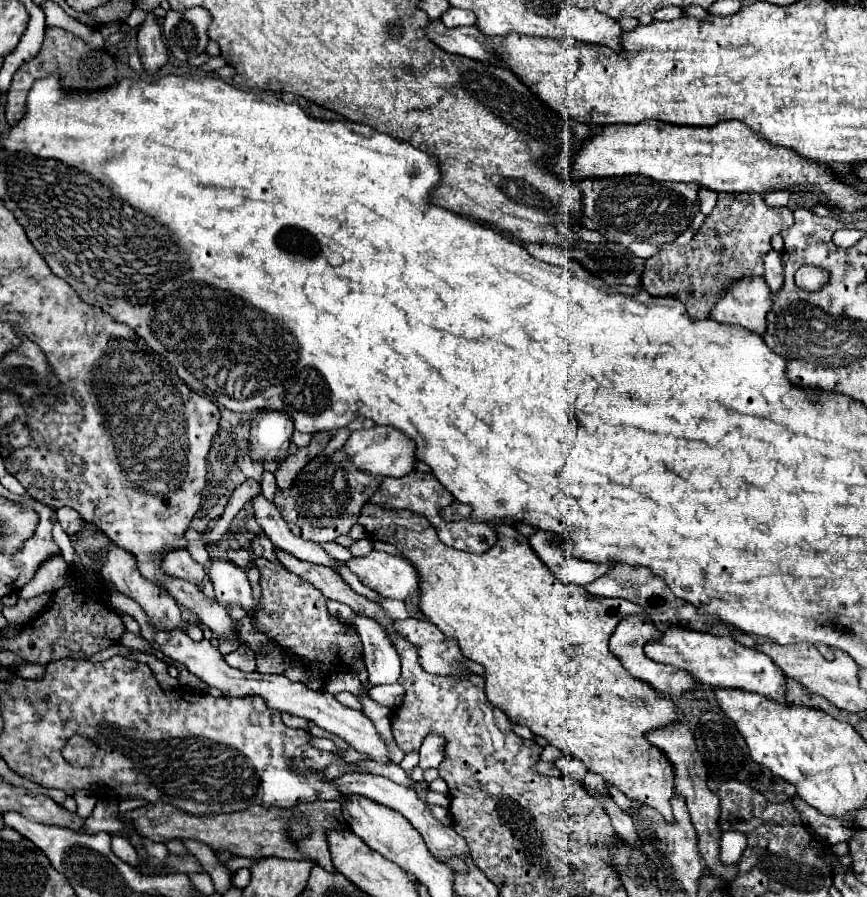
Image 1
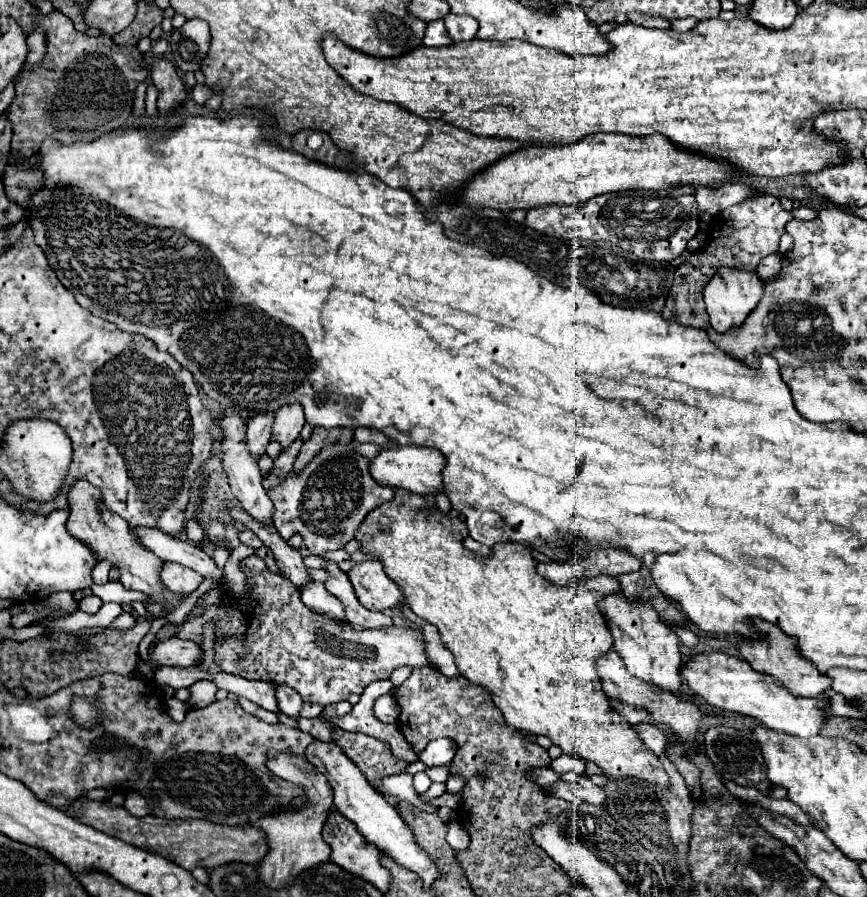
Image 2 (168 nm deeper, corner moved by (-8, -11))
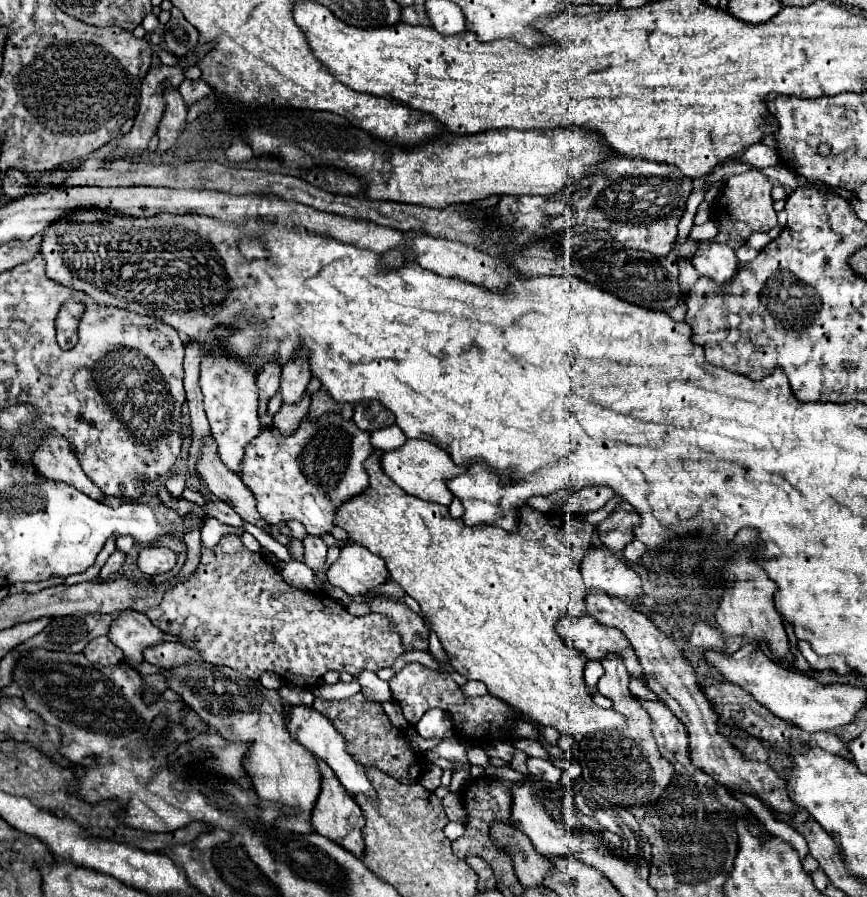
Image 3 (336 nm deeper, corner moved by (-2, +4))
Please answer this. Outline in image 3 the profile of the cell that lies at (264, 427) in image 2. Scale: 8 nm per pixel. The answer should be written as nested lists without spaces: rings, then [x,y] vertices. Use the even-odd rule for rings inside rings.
[[[268,364],[268,366],[262,366],[262,374],[258,374],[258,388],[260,388],[260,398],[262,400],[270,400],[276,390],[278,390],[278,384],[280,384],[280,368],[278,364]]]

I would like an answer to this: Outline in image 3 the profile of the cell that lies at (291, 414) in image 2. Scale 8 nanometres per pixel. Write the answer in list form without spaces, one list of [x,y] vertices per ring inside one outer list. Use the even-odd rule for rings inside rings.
[[[300,356],[298,360],[290,360],[286,368],[282,368],[282,380],[280,380],[280,392],[284,402],[298,402],[310,382],[310,364],[306,364],[306,356]]]

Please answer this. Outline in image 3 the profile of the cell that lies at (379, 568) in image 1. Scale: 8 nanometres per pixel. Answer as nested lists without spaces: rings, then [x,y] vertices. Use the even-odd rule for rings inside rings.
[[[352,544],[340,550],[338,560],[326,572],[332,586],[342,588],[346,594],[366,594],[366,590],[376,588],[386,582],[388,570],[380,556],[372,554],[368,548]]]

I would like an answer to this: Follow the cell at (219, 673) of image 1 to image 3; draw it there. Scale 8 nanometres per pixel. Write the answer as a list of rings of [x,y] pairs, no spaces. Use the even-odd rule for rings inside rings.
[[[126,610],[122,612],[108,630],[108,638],[122,650],[125,663],[131,668],[136,668],[142,663],[142,650],[152,644],[162,642],[162,630],[158,630],[142,612]]]

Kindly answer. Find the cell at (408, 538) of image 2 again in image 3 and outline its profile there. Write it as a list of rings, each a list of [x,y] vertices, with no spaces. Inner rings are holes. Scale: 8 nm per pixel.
[[[374,450],[374,454],[370,454],[370,460],[366,460],[366,472],[368,472],[368,478],[370,478],[370,484],[366,488],[366,492],[360,492],[358,496],[350,498],[342,508],[338,508],[336,512],[336,520],[334,524],[344,528],[348,532],[348,536],[356,542],[356,544],[362,544],[366,546],[370,552],[378,554],[380,558],[384,558],[386,562],[386,568],[392,576],[392,580],[396,584],[402,586],[402,590],[412,596],[420,608],[422,608],[422,614],[428,618],[432,630],[436,632],[436,636],[440,636],[440,644],[442,648],[446,650],[448,654],[448,660],[452,664],[452,668],[456,672],[460,672],[464,678],[468,680],[480,680],[488,686],[488,692],[494,694],[496,698],[504,700],[506,704],[518,708],[522,714],[530,716],[532,720],[536,720],[538,724],[542,726],[552,726],[552,728],[558,728],[560,734],[568,734],[568,736],[574,736],[574,738],[582,738],[586,734],[594,734],[598,730],[604,730],[604,728],[626,728],[626,718],[614,710],[604,710],[604,708],[598,708],[594,702],[592,702],[592,696],[588,694],[586,690],[586,684],[584,684],[584,666],[586,666],[586,656],[582,656],[582,652],[578,652],[576,648],[568,646],[560,636],[558,632],[554,630],[558,618],[562,618],[564,614],[586,614],[586,606],[584,606],[584,592],[582,592],[582,576],[580,576],[580,560],[584,558],[584,554],[588,552],[590,548],[590,540],[592,540],[592,534],[594,534],[594,524],[586,522],[582,518],[582,514],[578,512],[538,512],[534,508],[530,508],[528,504],[524,504],[520,510],[518,510],[518,528],[512,530],[512,532],[506,532],[498,526],[488,526],[488,524],[480,524],[480,526],[466,526],[462,520],[456,520],[450,516],[448,512],[448,506],[442,506],[442,504],[434,504],[434,502],[426,502],[426,500],[420,500],[416,496],[410,496],[406,492],[402,492],[402,488],[398,484],[394,484],[394,480],[390,480],[382,468],[378,468],[378,456],[382,456],[382,450]]]

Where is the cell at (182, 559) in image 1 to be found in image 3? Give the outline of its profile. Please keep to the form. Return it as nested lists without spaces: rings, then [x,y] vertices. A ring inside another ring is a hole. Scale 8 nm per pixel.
[[[146,546],[138,556],[138,568],[150,578],[170,572],[174,564],[176,564],[176,554],[162,546]]]

